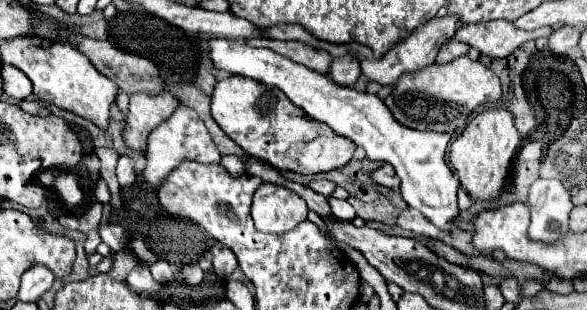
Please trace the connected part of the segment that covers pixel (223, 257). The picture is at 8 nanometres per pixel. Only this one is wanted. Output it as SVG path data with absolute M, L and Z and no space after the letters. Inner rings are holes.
M216 242L216 244L210 248L210 252L212 252L212 260L214 260L214 272L216 272L220 278L226 278L226 276L230 276L230 274L236 270L238 260L236 260L236 256L232 254L230 248L226 248L224 244Z

